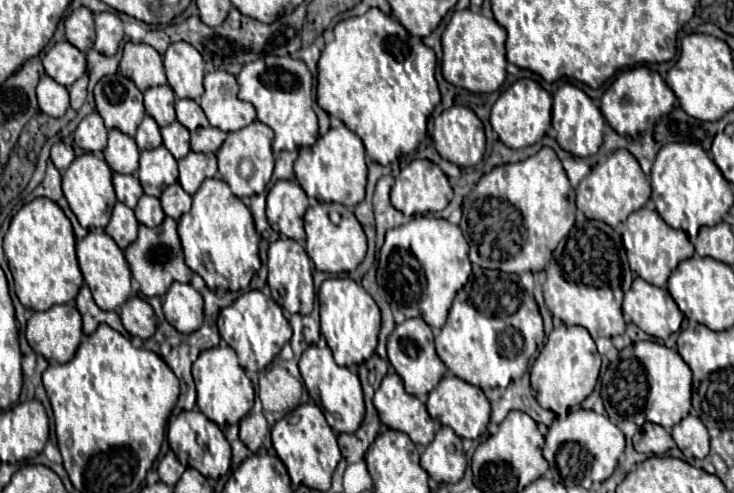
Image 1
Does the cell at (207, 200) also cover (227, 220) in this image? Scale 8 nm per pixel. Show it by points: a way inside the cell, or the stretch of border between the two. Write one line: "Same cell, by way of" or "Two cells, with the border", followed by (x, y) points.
Same cell, by way of (214, 213)

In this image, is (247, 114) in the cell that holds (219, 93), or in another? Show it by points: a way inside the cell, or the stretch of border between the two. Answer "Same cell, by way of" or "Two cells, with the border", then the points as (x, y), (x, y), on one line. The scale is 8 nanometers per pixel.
Same cell, by way of (234, 102)

